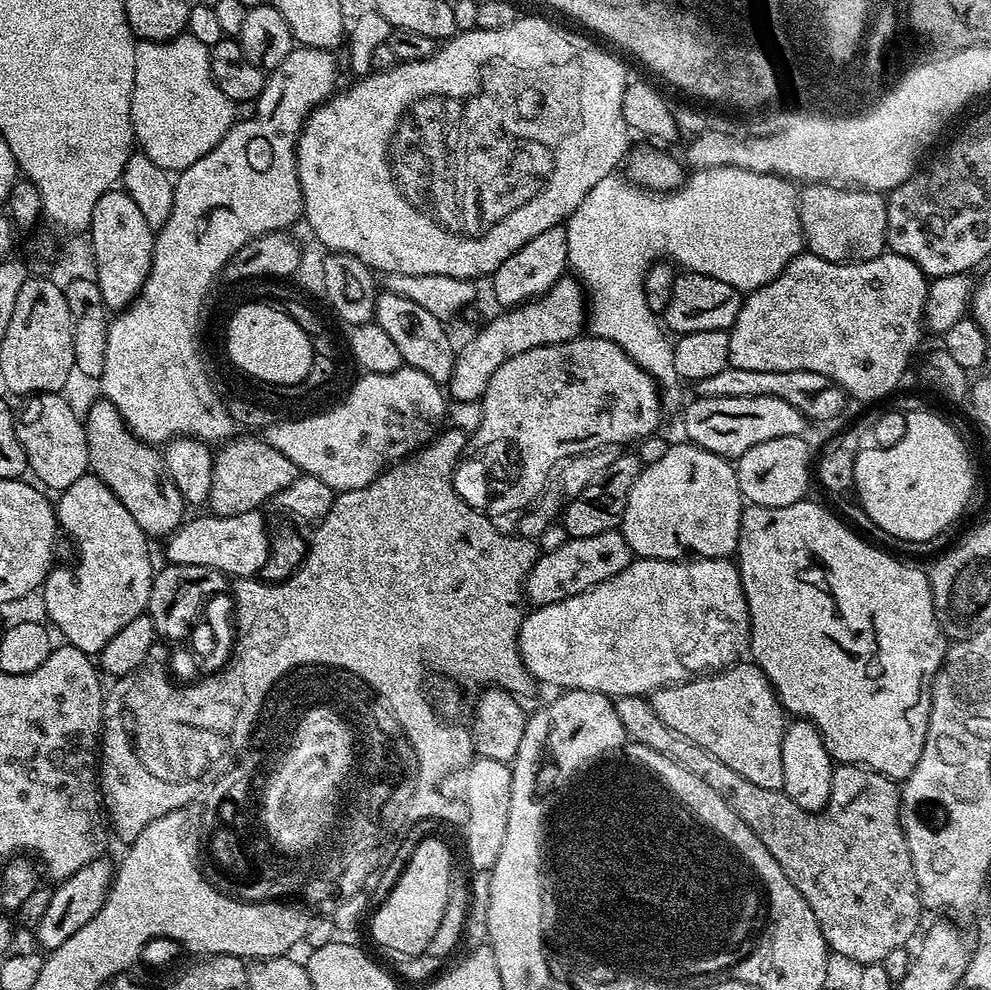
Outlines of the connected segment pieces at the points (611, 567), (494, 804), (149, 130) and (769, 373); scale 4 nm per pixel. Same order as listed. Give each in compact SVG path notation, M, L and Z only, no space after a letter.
M619 530L603 532L594 538L569 538L558 550L550 550L537 555L534 566L528 572L522 589L529 605L553 604L562 602L574 594L582 594L604 580L614 578L634 557L630 546L626 546L626 538L622 538Z
M483 758L469 763L463 788L468 824L462 828L462 834L468 843L468 860L476 868L490 870L498 858L498 850L502 850L502 838L506 838L506 822L510 818L511 786L512 770L508 764Z
M181 34L172 40L140 40L135 48L134 90L131 91L131 126L137 147L156 166L167 172L181 172L204 157L225 137L236 122L235 101L226 98L213 80L209 45Z
M728 367L714 374L711 378L695 381L695 395L706 398L782 398L782 402L790 402L794 410L801 412L809 421L832 420L844 408L846 393L838 384L833 384L822 374L814 370L742 370Z

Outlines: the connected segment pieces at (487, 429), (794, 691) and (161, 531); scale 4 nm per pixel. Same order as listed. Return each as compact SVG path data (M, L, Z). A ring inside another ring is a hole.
M591 334L514 354L494 370L478 403L482 410L482 426L474 433L478 442L508 436L524 456L524 480L501 496L493 495L486 506L493 517L531 505L554 469L572 456L639 442L659 429L662 417L656 379L635 364L622 346Z
M805 498L794 502L790 506L758 506L757 504L748 504L742 514L742 522L740 523L740 537L738 538L738 546L734 553L735 559L738 561L740 569L740 577L742 578L742 590L744 597L748 603L748 627L750 629L750 656L758 667L766 674L768 681L772 683L772 689L776 691L776 696L780 700L780 705L784 708L785 713L789 717L808 720L819 730L822 742L826 746L828 755L832 757L836 764L862 764L866 768L874 769L878 774L889 776L890 779L897 782L907 780L909 774L914 770L914 766L918 766L918 758L922 758L922 746L926 742L926 730L928 729L928 719L930 718L930 710L932 709L932 683L936 677L940 667L944 665L944 654L946 651L946 637L944 632L938 626L938 618L934 610L934 598L932 597L932 587L928 581L927 571L922 567L915 568L912 564L907 564L904 560L899 560L896 556L891 556L888 552L883 552L880 548L875 548L868 540L863 540L858 533L852 528L847 528L834 513L828 508L823 508L820 504L815 504L812 498Z
M97 398L83 417L88 466L91 475L97 476L115 494L118 502L130 510L130 518L138 522L149 538L167 538L186 519L186 505L178 486L170 478L164 457L153 445L138 439L126 426L122 414L109 400Z

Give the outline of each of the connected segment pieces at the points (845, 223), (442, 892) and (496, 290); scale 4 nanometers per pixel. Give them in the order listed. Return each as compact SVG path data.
M809 184L799 193L798 203L804 243L811 255L843 264L869 260L885 251L888 202L881 193L835 184Z
M424 840L412 852L400 881L388 892L388 897L380 904L380 909L372 916L372 936L392 954L414 954L427 952L428 943L442 922L447 908L452 873L452 852L440 840Z
M564 224L550 226L550 230L542 230L542 234L530 238L522 250L514 250L514 254L510 254L510 258L506 258L506 262L502 262L502 266L492 273L492 296L501 304L501 309L519 308L551 290L554 282L558 282L568 271L566 227Z

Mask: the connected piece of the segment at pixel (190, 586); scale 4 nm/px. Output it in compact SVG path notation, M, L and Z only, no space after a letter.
M165 563L163 567L161 572L159 569L153 575L146 615L154 622L154 630L161 641L184 640L196 622L198 624L208 600L217 593L223 593L230 580L225 573L210 566Z

